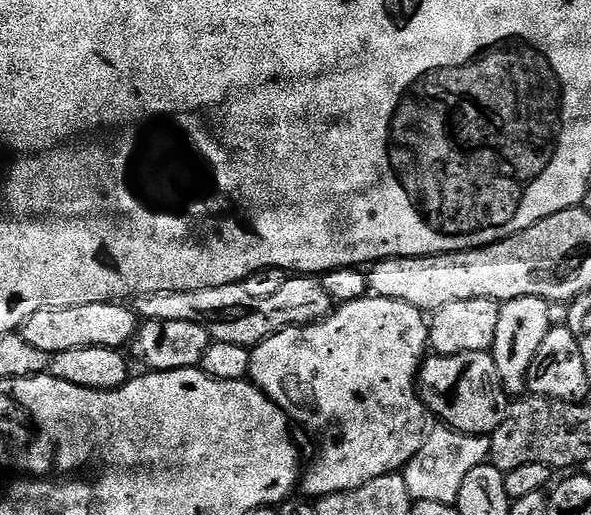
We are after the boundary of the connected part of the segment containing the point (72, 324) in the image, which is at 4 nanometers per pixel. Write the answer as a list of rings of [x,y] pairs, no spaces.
[[[106,301],[85,303],[85,307],[42,309],[25,319],[21,332],[25,343],[52,355],[61,351],[77,351],[81,347],[105,347],[123,351],[135,340],[140,324],[140,318],[130,304]]]

